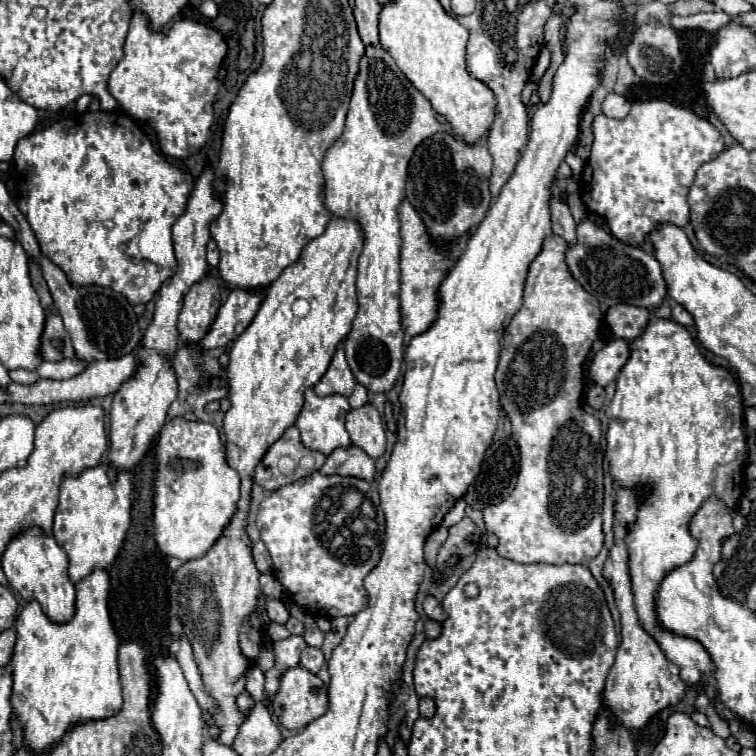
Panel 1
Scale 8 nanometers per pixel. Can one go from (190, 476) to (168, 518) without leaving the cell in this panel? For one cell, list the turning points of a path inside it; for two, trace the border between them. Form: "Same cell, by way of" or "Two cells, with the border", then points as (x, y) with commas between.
Same cell, by way of (177, 508), (166, 517)

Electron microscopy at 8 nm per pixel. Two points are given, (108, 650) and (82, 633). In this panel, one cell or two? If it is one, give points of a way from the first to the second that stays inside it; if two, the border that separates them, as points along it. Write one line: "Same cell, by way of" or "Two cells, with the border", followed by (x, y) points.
Same cell, by way of (103, 645), (87, 638)

